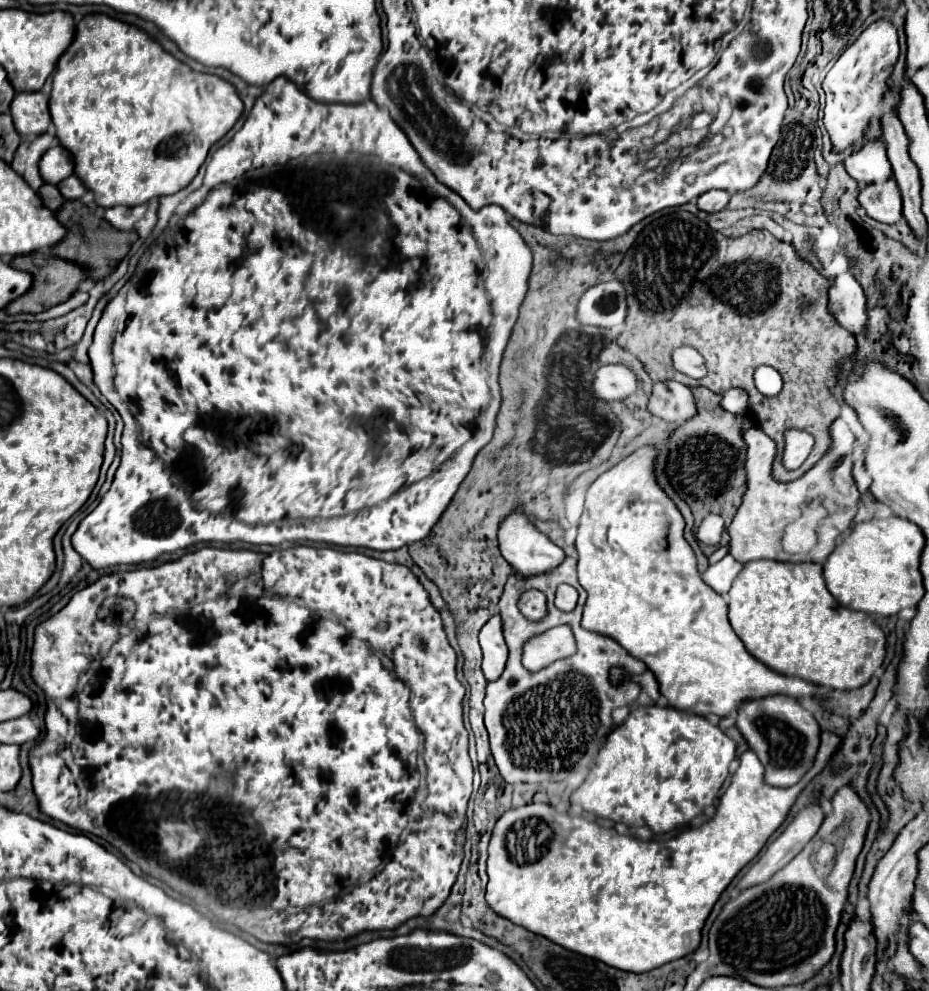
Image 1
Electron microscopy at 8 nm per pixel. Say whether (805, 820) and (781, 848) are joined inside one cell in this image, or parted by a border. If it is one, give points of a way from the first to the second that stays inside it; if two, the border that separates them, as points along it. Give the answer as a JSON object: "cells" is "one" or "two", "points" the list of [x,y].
{"cells":"one","points":[[797,836]]}

